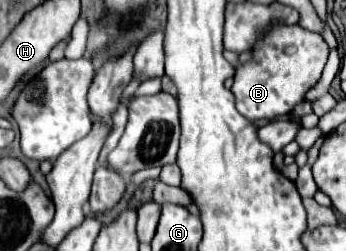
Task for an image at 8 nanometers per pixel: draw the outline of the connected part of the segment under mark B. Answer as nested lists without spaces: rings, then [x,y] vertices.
[[[294,24],[294,26],[274,26],[264,36],[264,40],[260,40],[254,46],[254,58],[236,68],[236,76],[234,76],[234,84],[232,84],[232,94],[236,98],[236,110],[252,122],[274,120],[274,118],[286,116],[298,102],[304,100],[306,92],[320,82],[326,60],[328,60],[328,44],[322,40],[320,34],[308,32],[308,30],[300,28],[298,24]]]

